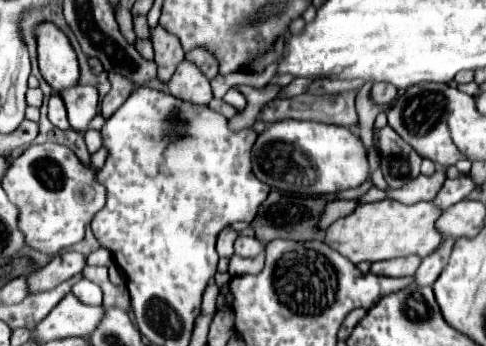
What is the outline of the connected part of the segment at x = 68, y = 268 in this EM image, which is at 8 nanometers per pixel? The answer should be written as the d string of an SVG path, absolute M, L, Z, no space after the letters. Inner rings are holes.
M64 250L56 254L42 270L30 274L28 286L30 292L42 292L52 286L58 286L60 282L72 278L74 274L80 274L86 266L86 256L76 250ZM64 254L64 256L62 256Z

